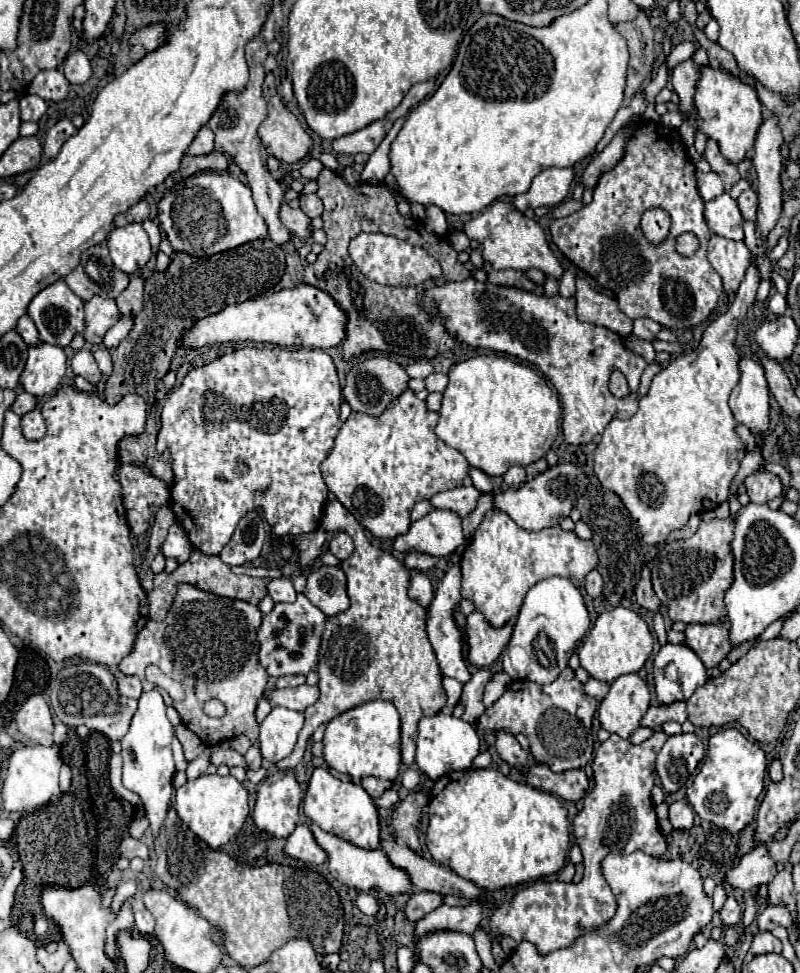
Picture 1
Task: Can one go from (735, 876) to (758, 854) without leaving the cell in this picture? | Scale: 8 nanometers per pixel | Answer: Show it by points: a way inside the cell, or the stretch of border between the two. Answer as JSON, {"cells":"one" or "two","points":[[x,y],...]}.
{"cells":"one","points":[[746,867]]}

